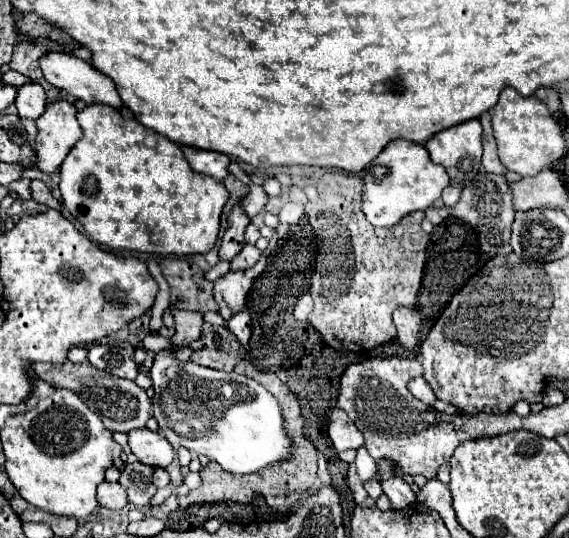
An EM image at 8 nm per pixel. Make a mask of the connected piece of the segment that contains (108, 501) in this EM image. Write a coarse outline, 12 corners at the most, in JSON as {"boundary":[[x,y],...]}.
{"boundary":[[102,481],[98,503],[122,509],[128,497],[120,483]]}

